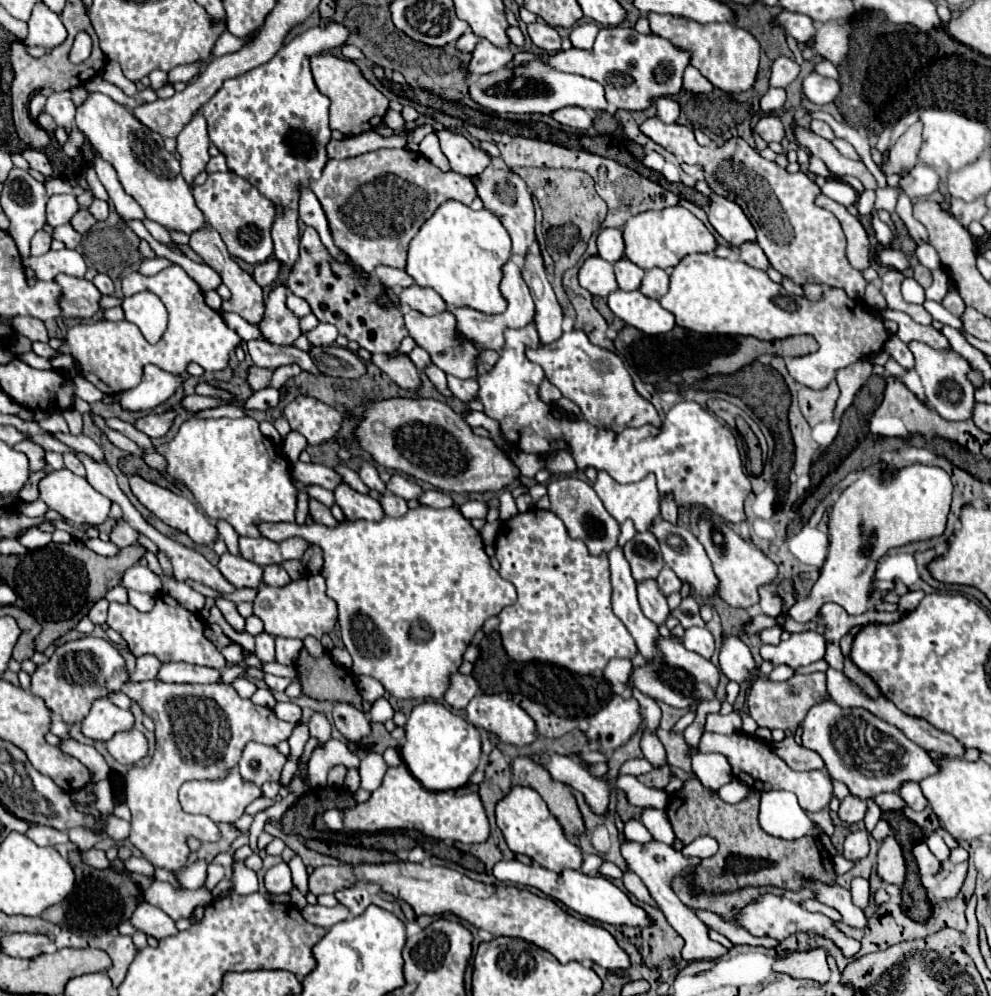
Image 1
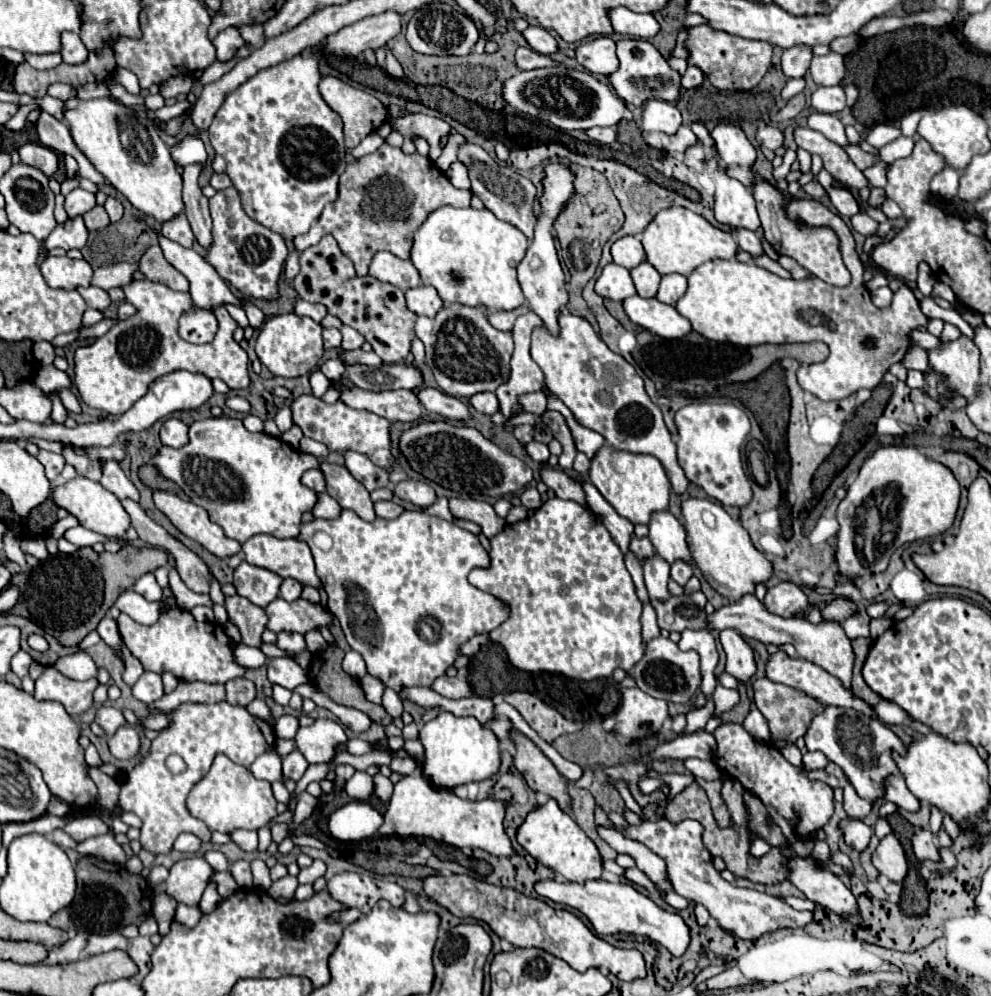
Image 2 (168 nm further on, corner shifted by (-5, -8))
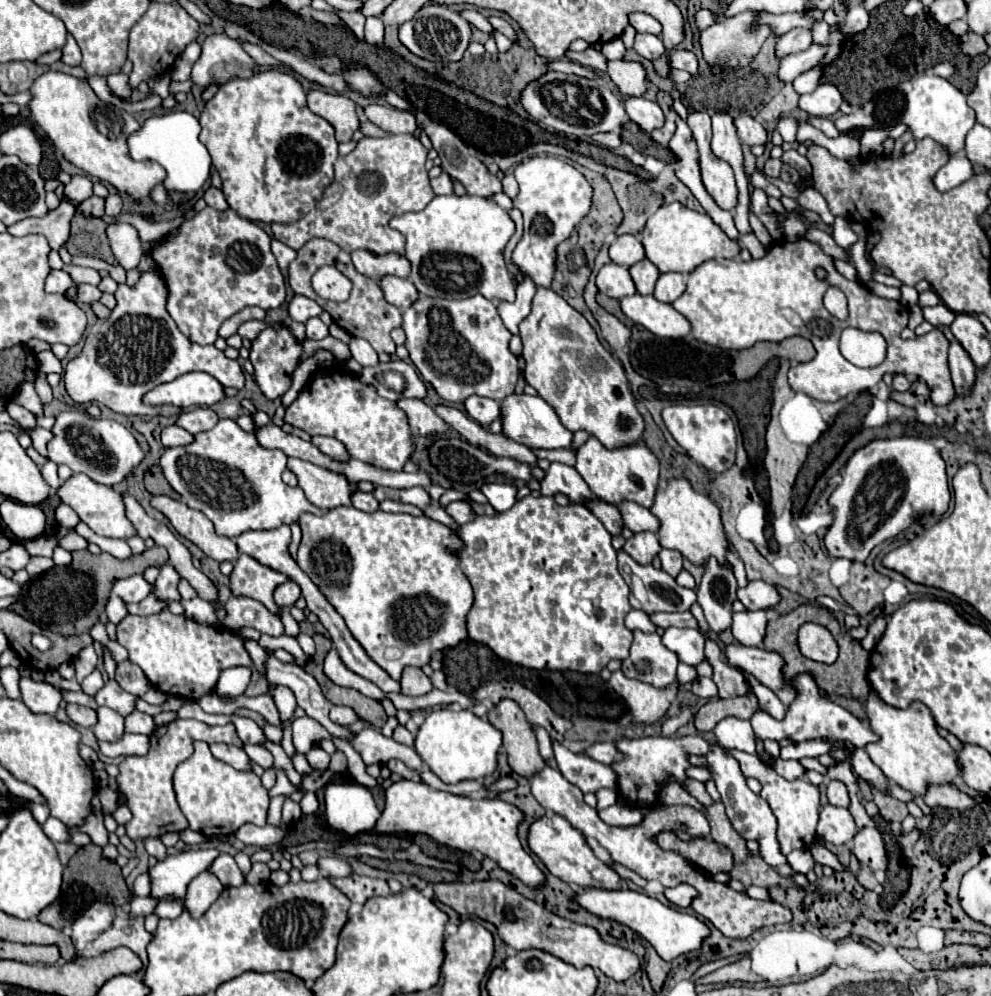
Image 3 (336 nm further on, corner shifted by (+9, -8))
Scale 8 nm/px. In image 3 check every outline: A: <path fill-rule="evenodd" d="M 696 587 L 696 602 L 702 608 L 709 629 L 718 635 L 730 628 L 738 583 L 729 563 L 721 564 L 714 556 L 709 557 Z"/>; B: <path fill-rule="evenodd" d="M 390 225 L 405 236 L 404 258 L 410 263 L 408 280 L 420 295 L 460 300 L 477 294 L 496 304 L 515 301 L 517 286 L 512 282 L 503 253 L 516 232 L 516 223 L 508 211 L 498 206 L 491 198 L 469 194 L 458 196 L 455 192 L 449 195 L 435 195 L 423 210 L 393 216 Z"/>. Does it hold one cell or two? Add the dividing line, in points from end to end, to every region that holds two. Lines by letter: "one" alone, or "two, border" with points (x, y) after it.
A: one
B: one

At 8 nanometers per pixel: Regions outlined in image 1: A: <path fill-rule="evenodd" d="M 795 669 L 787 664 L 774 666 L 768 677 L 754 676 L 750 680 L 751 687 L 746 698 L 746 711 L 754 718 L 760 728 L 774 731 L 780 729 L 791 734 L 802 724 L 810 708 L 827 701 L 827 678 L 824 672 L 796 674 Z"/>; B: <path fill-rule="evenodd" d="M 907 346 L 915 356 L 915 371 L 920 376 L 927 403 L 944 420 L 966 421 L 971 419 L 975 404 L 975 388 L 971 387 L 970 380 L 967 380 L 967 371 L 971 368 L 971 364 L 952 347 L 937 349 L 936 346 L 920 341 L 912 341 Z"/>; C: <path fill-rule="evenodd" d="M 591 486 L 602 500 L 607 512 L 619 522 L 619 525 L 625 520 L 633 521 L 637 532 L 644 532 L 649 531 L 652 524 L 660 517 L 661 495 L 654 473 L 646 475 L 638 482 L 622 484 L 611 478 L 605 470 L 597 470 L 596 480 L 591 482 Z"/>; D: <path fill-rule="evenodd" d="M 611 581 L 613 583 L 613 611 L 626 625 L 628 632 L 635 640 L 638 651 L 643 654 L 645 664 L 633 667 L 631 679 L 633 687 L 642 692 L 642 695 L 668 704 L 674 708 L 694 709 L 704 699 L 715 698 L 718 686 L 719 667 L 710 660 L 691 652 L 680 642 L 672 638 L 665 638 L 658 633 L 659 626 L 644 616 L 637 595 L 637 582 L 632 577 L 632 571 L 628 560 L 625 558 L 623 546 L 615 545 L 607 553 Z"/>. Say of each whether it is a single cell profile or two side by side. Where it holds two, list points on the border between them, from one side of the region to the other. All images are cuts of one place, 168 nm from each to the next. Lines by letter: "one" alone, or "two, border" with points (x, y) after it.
A: two, border (795, 675), (782, 681), (773, 681), (767, 677)
B: one
C: one
D: two, border (658, 634), (655, 637), (655, 649), (659, 657), (646, 661)

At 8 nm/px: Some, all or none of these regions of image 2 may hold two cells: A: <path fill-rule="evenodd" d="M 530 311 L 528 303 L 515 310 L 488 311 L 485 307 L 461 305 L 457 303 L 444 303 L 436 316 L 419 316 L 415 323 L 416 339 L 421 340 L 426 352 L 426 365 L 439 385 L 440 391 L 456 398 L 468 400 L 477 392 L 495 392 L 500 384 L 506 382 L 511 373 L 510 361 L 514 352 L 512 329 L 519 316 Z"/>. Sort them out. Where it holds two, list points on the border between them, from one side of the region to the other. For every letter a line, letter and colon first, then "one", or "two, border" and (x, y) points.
A: two, border (488, 311), (486, 319), (496, 329), (511, 333)

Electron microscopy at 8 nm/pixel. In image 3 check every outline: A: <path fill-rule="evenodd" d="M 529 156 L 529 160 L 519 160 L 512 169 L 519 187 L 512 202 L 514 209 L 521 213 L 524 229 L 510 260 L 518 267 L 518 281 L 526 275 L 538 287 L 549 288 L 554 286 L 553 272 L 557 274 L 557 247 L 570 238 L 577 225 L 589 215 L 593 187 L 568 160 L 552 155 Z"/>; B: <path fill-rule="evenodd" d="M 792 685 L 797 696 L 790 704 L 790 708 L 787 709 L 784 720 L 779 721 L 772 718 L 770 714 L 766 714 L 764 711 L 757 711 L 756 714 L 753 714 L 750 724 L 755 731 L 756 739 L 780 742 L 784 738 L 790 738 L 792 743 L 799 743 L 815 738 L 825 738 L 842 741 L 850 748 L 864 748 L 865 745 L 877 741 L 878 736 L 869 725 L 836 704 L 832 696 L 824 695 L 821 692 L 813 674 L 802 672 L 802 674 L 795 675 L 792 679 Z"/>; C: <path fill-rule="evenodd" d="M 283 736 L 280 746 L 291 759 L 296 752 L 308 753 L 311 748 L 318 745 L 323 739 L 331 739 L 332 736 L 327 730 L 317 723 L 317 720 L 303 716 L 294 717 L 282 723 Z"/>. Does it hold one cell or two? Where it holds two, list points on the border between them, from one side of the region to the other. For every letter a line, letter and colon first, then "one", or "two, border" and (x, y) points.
A: one
B: one
C: two, border (291, 720), (291, 742), (296, 751)

